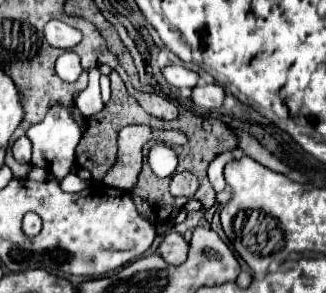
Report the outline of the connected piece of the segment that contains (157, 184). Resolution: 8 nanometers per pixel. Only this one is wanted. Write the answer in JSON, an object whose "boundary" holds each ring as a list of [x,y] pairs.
{"boundary":[[[150,141],[143,148],[143,166],[138,177],[136,187],[130,191],[132,199],[136,201],[138,213],[152,221],[154,225],[162,225],[170,219],[172,211],[178,207],[184,207],[188,197],[172,197],[168,193],[168,183],[170,179],[158,179],[147,164],[147,154],[149,149],[155,144]]]}

